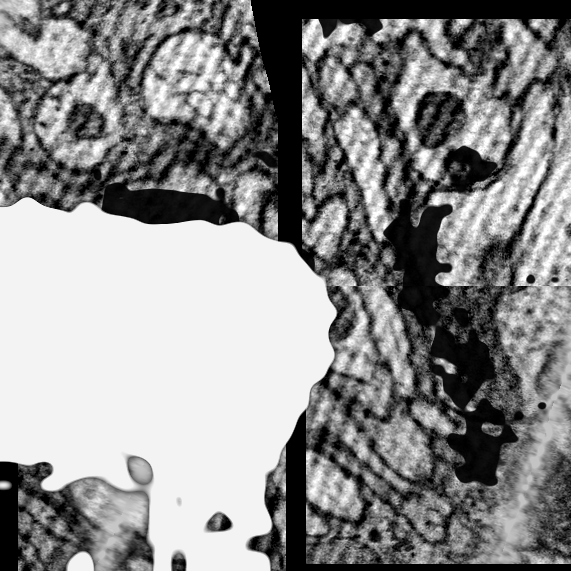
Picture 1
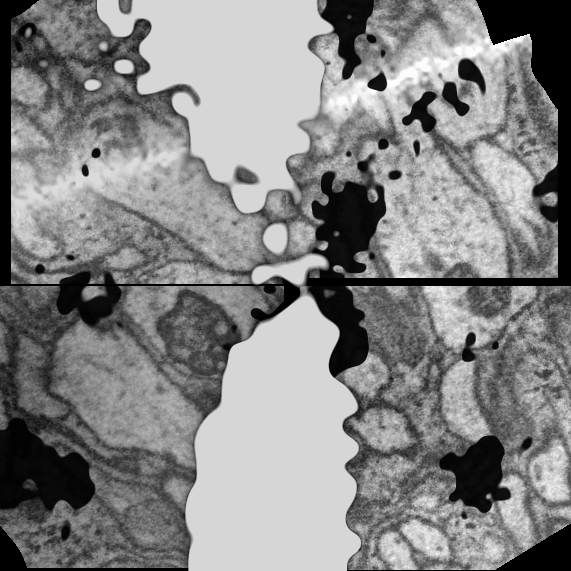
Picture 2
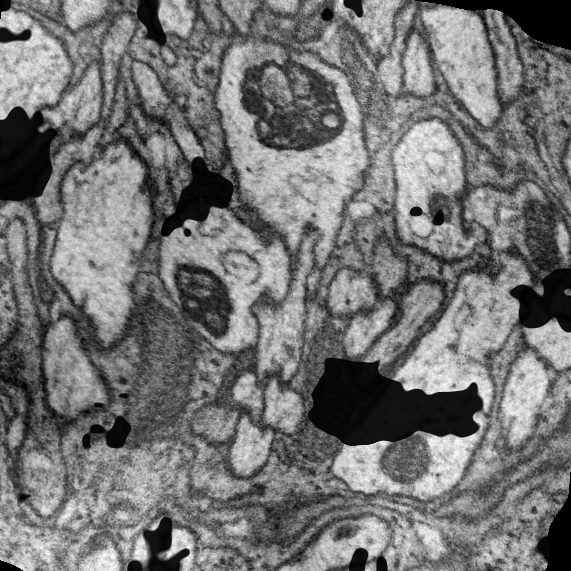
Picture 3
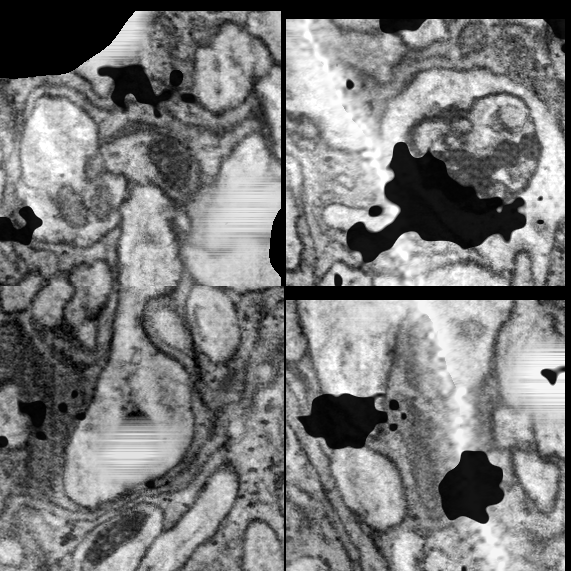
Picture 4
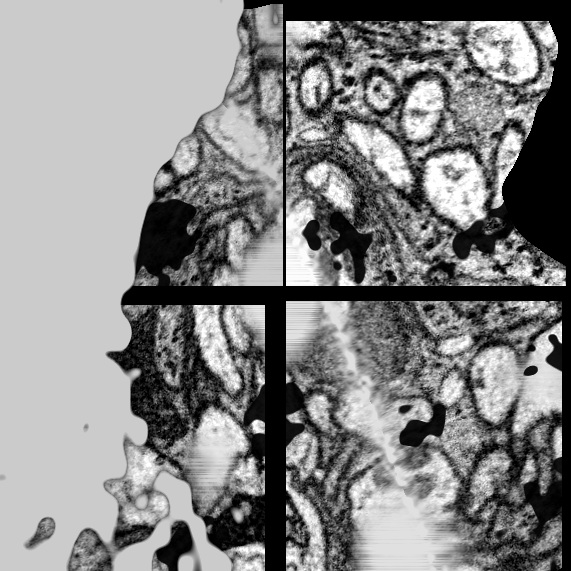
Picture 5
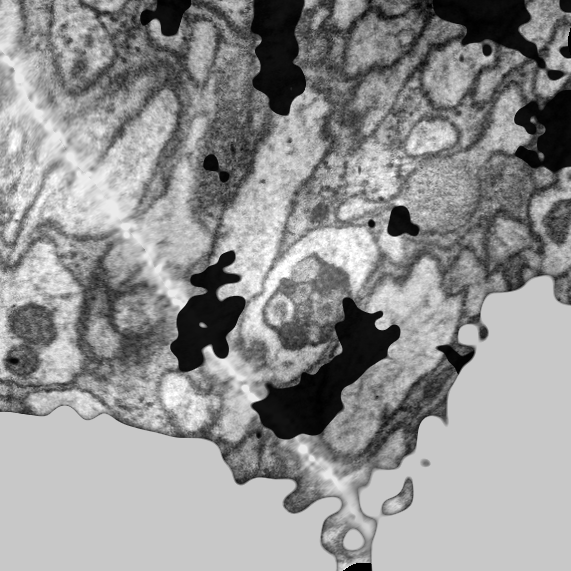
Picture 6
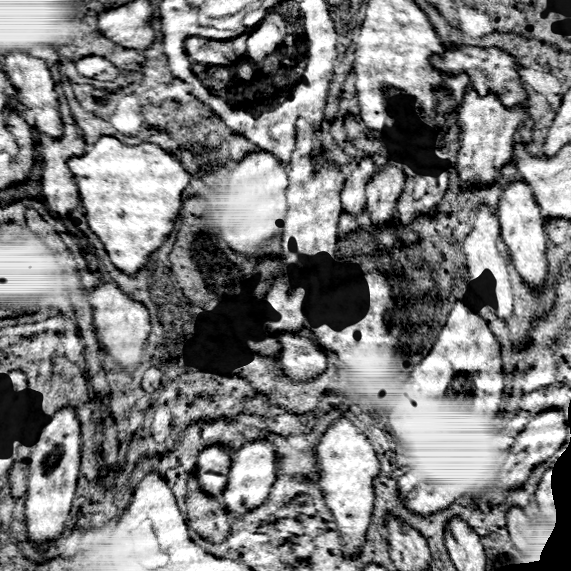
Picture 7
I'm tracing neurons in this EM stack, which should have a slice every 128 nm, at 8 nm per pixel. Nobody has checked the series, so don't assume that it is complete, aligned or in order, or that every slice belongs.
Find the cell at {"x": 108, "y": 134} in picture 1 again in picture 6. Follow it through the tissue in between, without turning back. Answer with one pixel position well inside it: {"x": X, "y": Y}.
{"x": 81, "y": 43}

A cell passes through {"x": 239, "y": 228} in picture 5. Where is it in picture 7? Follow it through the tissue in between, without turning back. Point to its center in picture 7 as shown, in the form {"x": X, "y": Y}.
{"x": 304, "y": 359}

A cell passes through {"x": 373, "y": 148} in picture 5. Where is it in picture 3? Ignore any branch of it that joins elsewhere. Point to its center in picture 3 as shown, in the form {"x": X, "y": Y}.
{"x": 351, "y": 541}

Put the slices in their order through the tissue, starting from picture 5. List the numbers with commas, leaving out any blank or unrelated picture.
5, 7, 4, 3, 2, 6, 1

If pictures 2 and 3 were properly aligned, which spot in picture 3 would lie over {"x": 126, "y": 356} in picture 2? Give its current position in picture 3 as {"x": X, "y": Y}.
{"x": 127, "y": 248}

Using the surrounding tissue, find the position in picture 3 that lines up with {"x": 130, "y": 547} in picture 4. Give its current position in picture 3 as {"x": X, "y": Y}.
{"x": 370, "y": 539}

